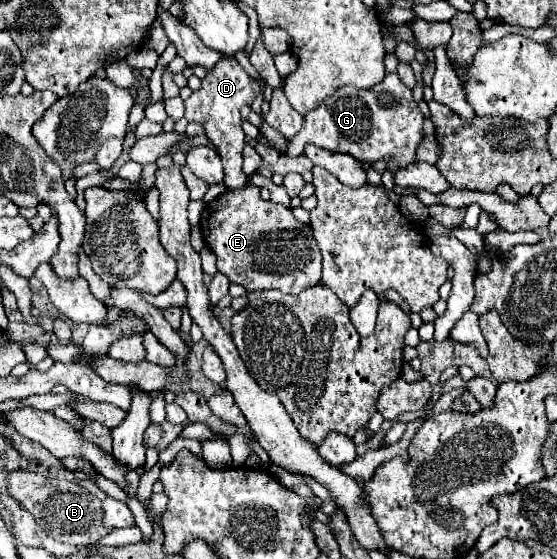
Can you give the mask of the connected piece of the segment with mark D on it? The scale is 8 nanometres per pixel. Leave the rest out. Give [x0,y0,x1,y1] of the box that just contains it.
[185,58,261,188]

